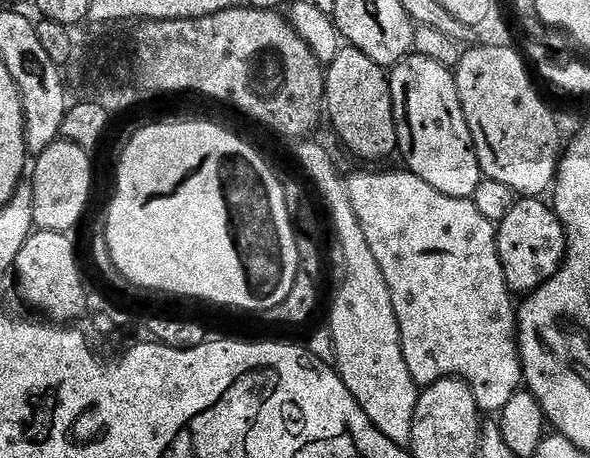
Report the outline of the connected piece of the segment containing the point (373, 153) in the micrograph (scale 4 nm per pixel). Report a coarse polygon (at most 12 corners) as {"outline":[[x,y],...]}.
{"outline":[[349,46],[324,112],[362,160],[398,152],[387,69]]}

